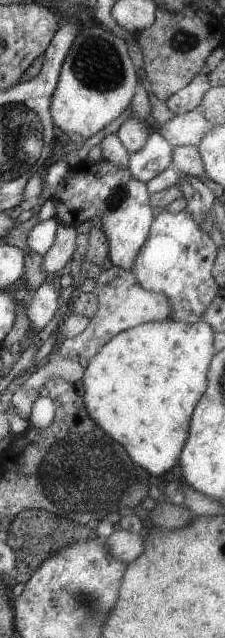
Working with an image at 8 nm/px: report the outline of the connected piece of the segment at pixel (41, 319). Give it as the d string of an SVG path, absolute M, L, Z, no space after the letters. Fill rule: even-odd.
M48 280L41 281L35 290L34 296L30 302L26 304L26 314L33 328L43 329L54 314L61 306L59 291L54 287L54 284Z

